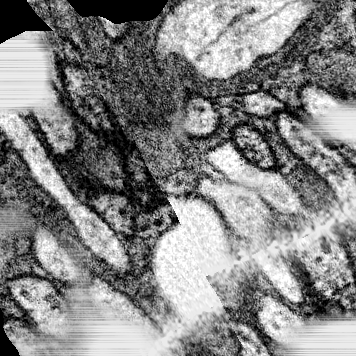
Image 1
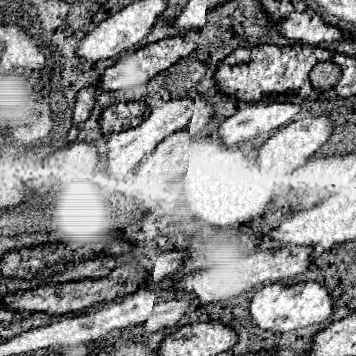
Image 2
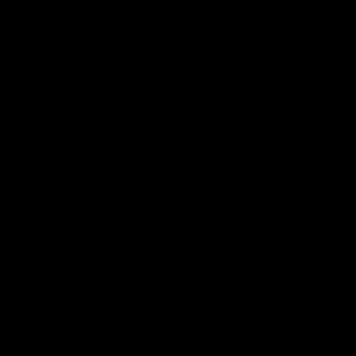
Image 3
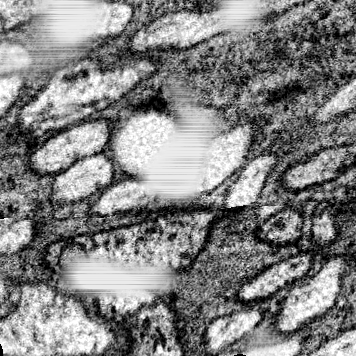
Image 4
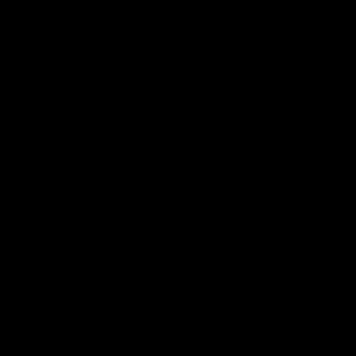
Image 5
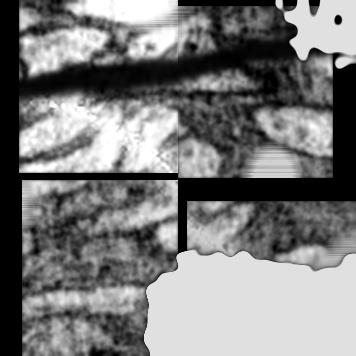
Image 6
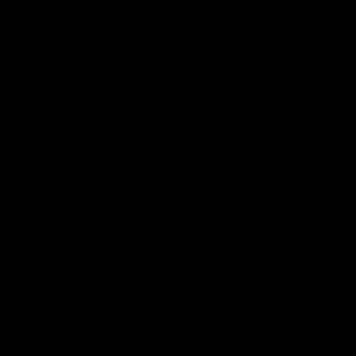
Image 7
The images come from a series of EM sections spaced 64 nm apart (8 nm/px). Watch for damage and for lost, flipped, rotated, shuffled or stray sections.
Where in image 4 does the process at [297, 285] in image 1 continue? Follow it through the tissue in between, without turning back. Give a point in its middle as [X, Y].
[123, 195]

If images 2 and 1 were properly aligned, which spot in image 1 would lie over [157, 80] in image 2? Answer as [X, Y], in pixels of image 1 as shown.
[295, 158]

